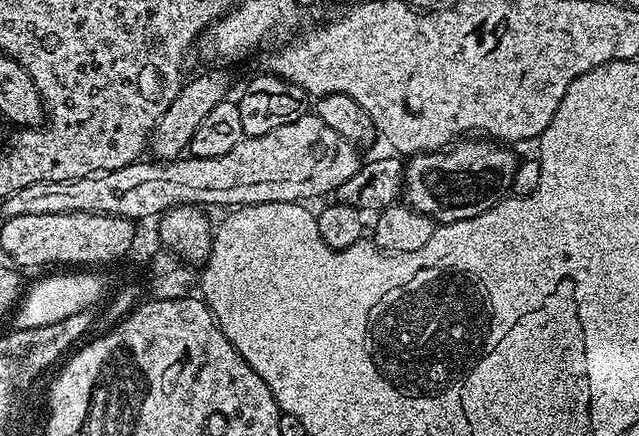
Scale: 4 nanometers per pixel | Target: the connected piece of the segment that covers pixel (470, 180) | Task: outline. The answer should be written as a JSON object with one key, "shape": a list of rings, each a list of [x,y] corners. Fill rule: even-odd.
{"shape":[[[471,136],[441,150],[410,155],[403,168],[402,197],[406,205],[413,207],[417,212],[428,214],[436,224],[469,220],[473,216],[481,216],[481,212],[493,208],[496,199],[506,195],[511,189],[511,181],[520,163],[520,159],[515,158],[511,150],[514,149],[510,145],[500,144],[498,141],[488,140],[483,136]]]}

